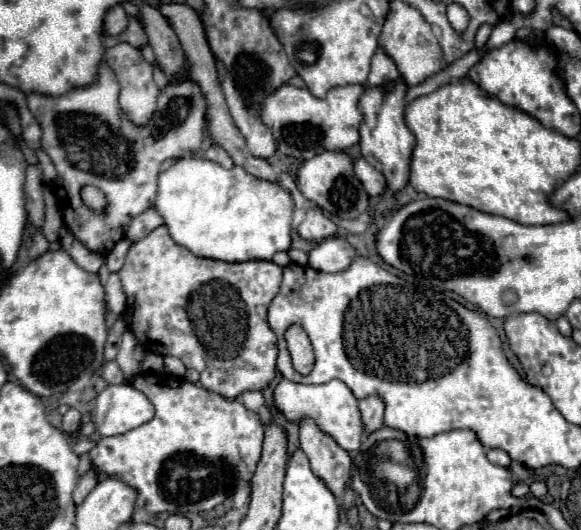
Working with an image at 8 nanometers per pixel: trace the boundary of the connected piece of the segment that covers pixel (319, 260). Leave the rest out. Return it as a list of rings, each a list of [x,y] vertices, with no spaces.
[[[328,238],[310,252],[310,266],[320,272],[342,272],[356,258],[354,246],[346,238]]]

